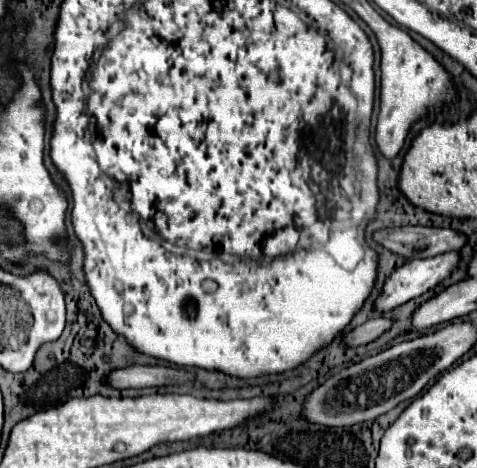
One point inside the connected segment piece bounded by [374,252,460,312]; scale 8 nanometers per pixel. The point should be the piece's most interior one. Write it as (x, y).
(414, 278)

